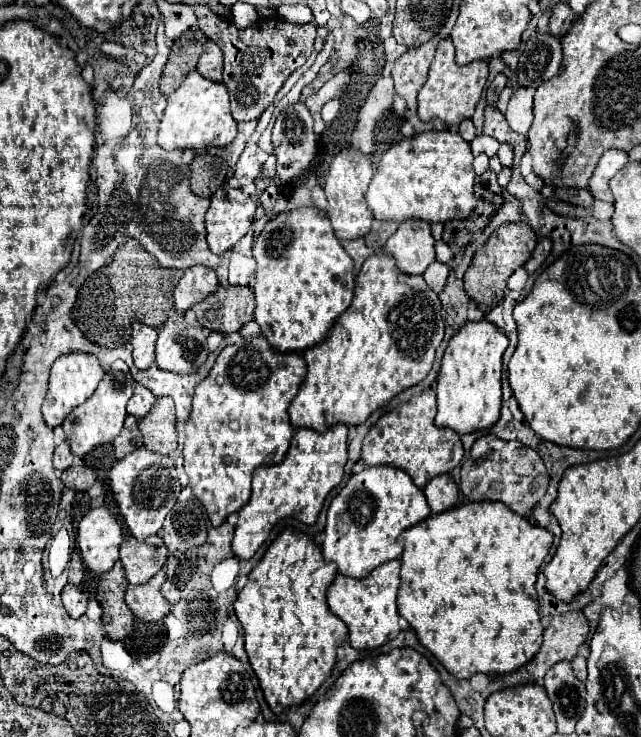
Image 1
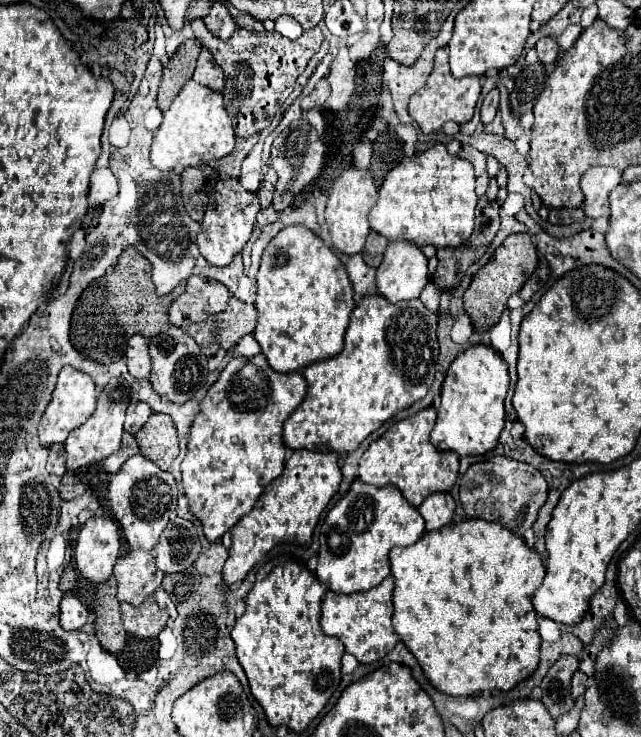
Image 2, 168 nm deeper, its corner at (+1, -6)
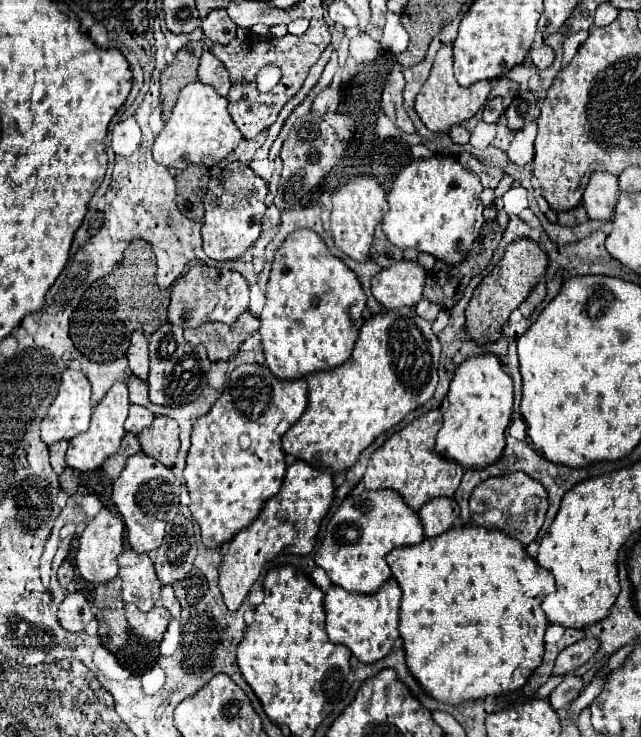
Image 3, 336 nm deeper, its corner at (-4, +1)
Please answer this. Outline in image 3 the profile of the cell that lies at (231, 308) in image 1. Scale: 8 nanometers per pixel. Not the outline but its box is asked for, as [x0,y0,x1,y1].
[184,310,260,360]

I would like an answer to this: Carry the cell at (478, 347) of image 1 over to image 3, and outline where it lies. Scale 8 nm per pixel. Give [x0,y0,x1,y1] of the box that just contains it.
[436,354,514,468]

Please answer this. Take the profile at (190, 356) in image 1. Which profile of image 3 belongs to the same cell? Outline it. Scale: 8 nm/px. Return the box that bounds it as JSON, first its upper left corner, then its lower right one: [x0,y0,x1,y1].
[150,322,210,406]

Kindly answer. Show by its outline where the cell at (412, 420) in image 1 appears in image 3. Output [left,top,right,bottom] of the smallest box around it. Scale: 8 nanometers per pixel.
[364,410,464,512]

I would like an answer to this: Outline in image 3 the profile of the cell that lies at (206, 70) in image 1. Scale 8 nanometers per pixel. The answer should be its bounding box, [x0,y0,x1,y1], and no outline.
[198,50,230,96]

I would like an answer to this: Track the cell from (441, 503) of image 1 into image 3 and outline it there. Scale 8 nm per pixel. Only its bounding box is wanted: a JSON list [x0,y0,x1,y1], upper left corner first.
[418,496,460,538]

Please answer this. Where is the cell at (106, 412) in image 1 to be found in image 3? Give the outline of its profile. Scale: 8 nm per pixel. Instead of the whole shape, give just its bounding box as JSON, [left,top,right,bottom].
[66,382,130,470]

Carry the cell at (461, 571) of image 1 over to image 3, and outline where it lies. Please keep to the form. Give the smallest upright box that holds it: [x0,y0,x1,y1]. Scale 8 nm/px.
[386,524,554,704]

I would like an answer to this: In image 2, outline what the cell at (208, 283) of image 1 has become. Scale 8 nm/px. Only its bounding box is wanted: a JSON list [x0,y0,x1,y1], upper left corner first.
[169,275,231,329]

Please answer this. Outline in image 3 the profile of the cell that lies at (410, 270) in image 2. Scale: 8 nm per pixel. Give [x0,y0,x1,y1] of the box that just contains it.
[372,260,426,310]

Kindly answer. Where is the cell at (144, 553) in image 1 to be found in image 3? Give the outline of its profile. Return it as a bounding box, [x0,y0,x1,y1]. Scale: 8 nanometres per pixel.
[118,550,160,612]

